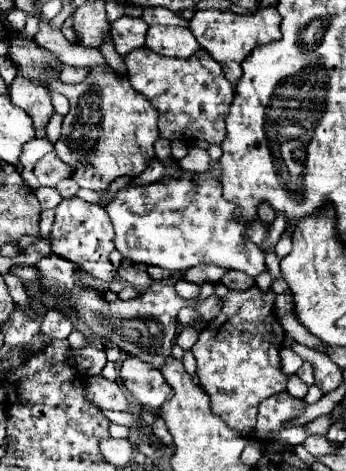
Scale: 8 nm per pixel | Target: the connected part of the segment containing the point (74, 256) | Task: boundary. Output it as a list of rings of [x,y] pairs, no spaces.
[[[78,197],[62,199],[62,203],[56,207],[56,221],[52,225],[50,233],[50,243],[52,243],[52,253],[68,259],[78,265],[78,269],[102,279],[102,281],[114,281],[116,269],[112,267],[108,255],[114,251],[114,229],[110,223],[110,217],[104,207],[98,207],[94,203],[86,203]]]

